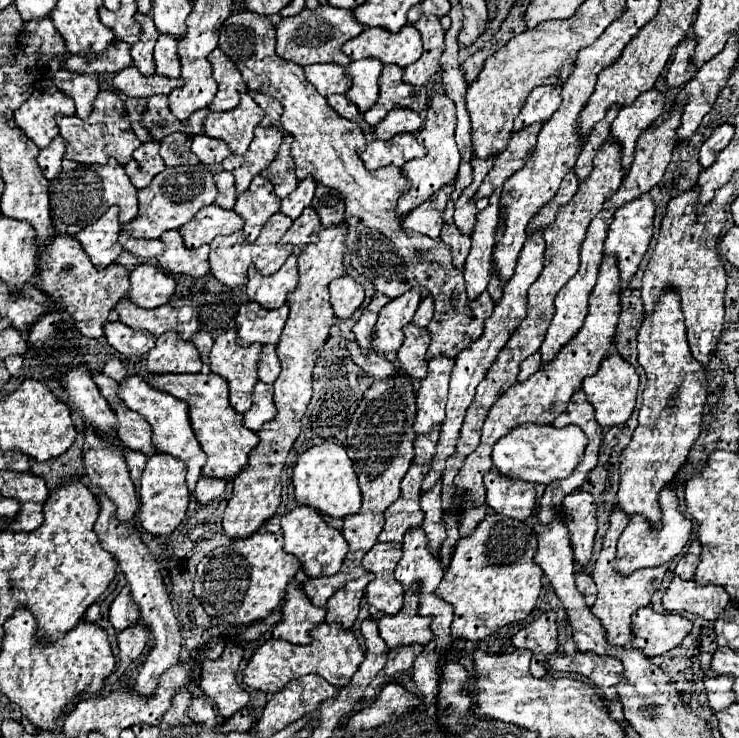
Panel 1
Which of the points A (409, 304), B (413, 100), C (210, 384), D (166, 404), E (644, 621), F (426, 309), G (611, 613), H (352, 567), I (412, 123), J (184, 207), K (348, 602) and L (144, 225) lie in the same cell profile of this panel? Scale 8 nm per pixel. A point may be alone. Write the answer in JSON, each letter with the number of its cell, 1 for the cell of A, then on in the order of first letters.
{"A":1,"B":2,"C":3,"D":4,"E":5,"F":6,"G":7,"H":8,"I":9,"J":10,"K":11,"L":10}

